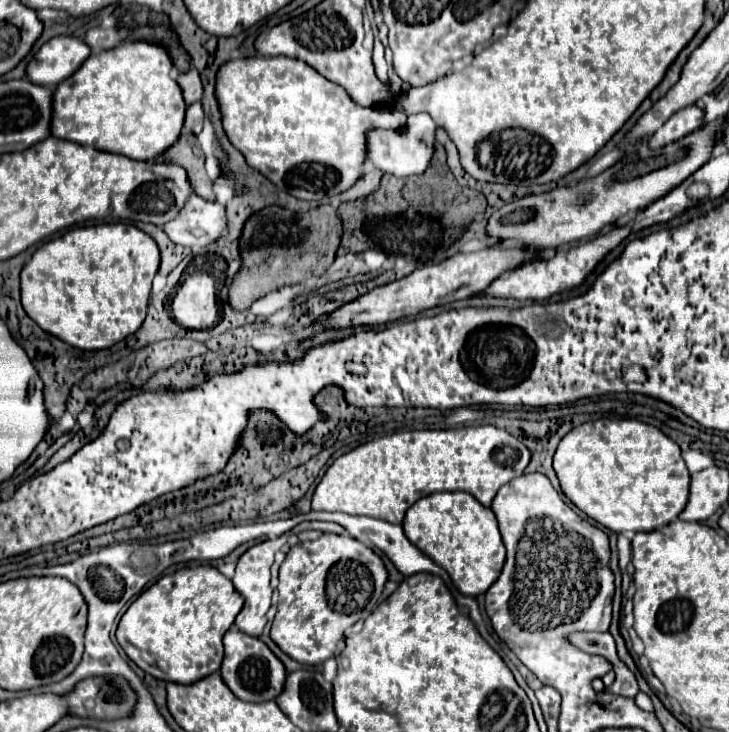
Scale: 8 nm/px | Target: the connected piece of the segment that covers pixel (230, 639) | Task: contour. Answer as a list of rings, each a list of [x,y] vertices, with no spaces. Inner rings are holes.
[[[229,631],[223,637],[225,645],[225,657],[221,665],[221,677],[225,685],[241,699],[241,701],[251,701],[251,703],[263,703],[269,699],[275,699],[285,683],[287,671],[283,663],[271,653],[271,649],[259,641],[257,637],[245,635],[241,631]]]

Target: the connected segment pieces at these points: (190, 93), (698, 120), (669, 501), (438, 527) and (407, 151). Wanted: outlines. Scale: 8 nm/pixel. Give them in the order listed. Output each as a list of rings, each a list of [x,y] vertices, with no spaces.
[[[187,71],[187,73],[181,73],[179,77],[177,77],[177,83],[181,85],[181,89],[183,89],[183,97],[185,97],[185,101],[191,105],[191,103],[195,103],[195,101],[199,101],[201,97],[203,97],[203,83],[201,83],[201,77],[199,77],[199,73],[197,71]]]
[[[689,105],[685,109],[681,109],[677,115],[669,117],[669,121],[663,123],[661,129],[657,129],[657,133],[651,135],[649,139],[649,147],[651,149],[659,149],[663,145],[669,145],[693,131],[697,131],[699,127],[703,127],[703,109],[699,109],[697,105]]]
[[[603,417],[571,429],[555,451],[553,469],[559,477],[563,493],[585,515],[617,533],[653,531],[663,527],[677,519],[689,499],[689,471],[679,445],[665,437],[657,427],[629,417]]]
[[[441,491],[411,505],[403,519],[407,539],[441,565],[463,595],[485,593],[499,577],[505,563],[505,545],[495,513],[465,491]]]
[[[428,113],[412,114],[407,117],[404,135],[393,129],[377,129],[369,133],[369,151],[367,159],[373,161],[383,173],[391,173],[397,177],[407,177],[407,175],[421,175],[435,153],[435,131],[437,123],[429,117]]]

